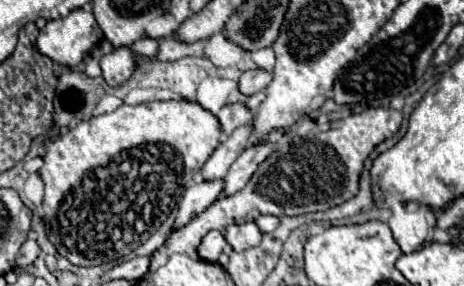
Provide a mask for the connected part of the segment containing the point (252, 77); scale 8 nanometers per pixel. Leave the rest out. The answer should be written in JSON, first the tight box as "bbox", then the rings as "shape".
{"bbox":[238,68,272,96],"shape":[[[256,68],[256,70],[248,70],[248,72],[244,72],[244,74],[240,76],[238,88],[240,88],[242,94],[252,96],[252,94],[256,94],[256,92],[262,92],[262,90],[270,84],[270,80],[272,80],[272,74]]]}

